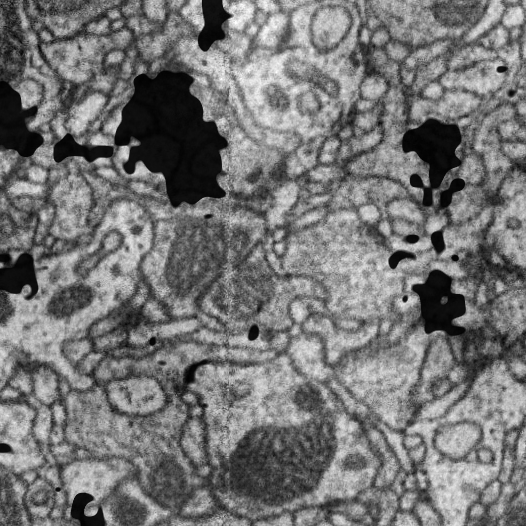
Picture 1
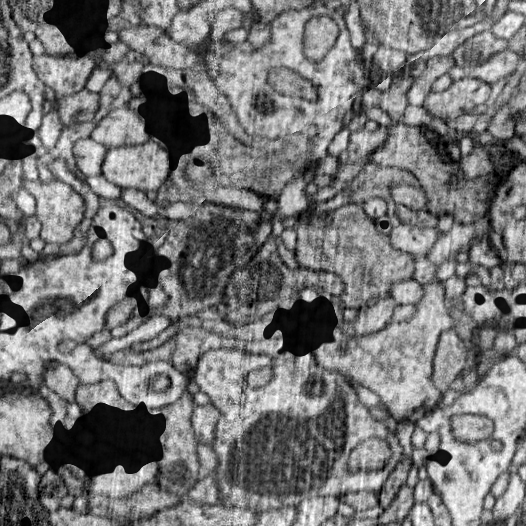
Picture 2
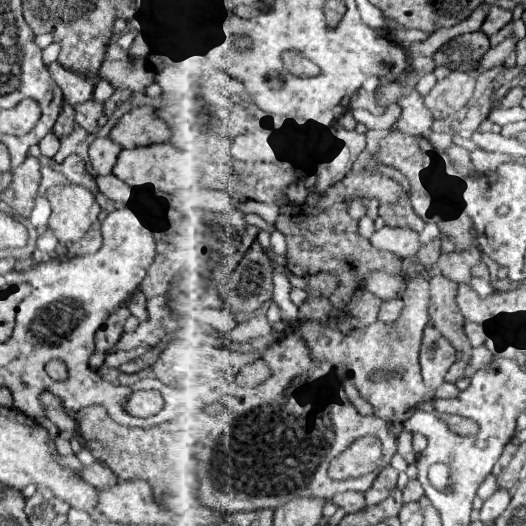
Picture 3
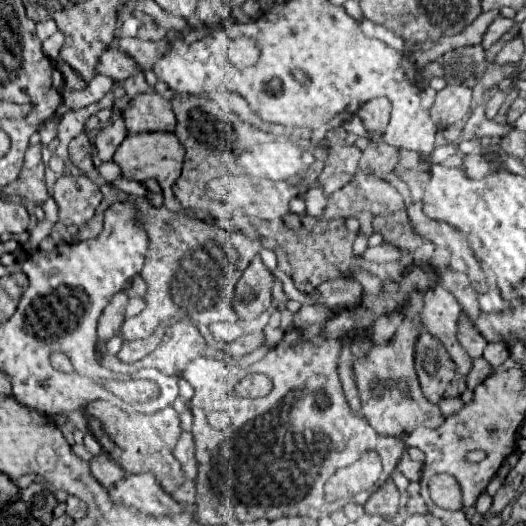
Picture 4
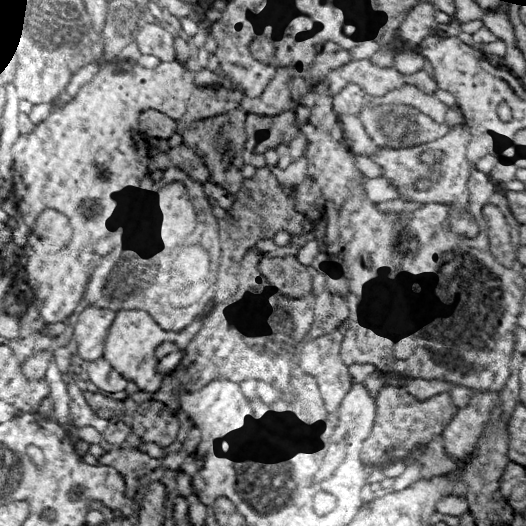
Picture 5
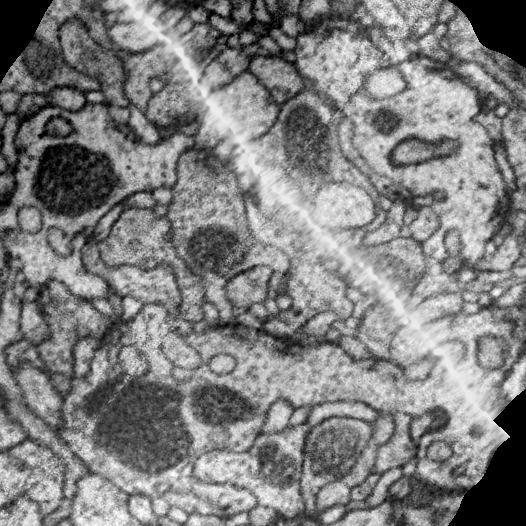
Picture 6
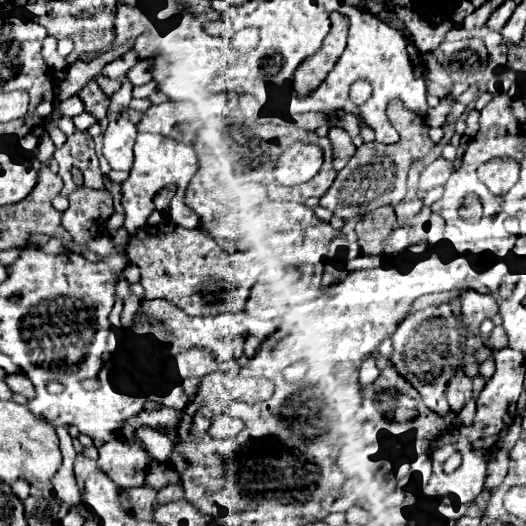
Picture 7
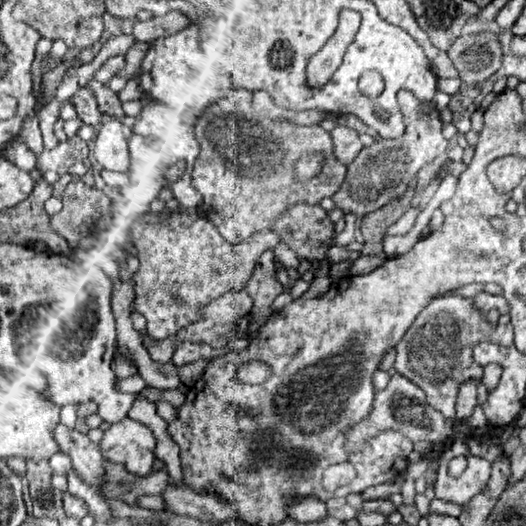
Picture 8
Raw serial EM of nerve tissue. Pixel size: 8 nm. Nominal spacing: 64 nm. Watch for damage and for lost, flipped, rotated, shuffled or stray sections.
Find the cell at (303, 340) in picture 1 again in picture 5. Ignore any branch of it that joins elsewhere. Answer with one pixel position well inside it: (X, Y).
(446, 182)

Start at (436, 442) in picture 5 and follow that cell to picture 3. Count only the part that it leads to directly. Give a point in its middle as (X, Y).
(99, 476)

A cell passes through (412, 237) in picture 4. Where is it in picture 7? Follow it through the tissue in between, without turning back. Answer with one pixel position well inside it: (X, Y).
(376, 226)

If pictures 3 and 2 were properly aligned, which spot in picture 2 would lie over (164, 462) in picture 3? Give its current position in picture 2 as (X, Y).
(174, 442)

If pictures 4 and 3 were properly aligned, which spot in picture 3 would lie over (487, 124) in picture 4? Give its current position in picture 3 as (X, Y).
(487, 113)

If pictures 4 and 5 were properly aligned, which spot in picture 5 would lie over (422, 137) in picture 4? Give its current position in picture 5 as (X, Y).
(181, 77)

